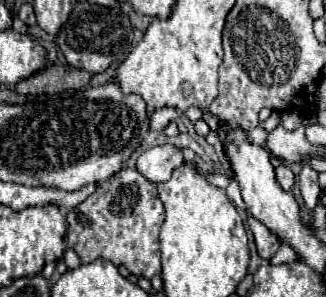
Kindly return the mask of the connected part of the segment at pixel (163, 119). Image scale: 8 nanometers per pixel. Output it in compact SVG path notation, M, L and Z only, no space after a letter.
M162 107L150 115L150 131L162 131L170 121L178 117L176 109L172 107Z

